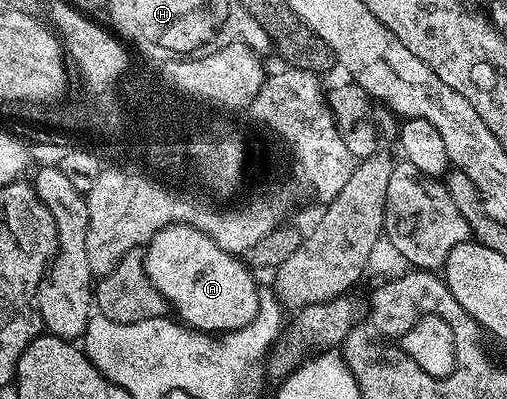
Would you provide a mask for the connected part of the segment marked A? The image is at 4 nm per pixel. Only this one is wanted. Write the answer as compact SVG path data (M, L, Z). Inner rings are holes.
M172 224L154 234L145 247L145 261L151 283L192 330L240 330L257 316L260 287L255 286L256 275L247 262L217 248L193 224Z

